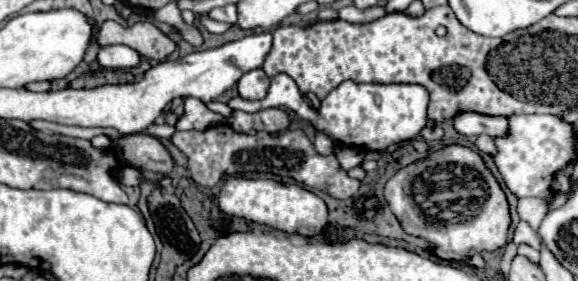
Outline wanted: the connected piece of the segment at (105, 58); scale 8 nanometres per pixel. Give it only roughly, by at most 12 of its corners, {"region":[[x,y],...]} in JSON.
{"region":[[104,46],[104,68],[138,68],[140,54],[130,46]]}

